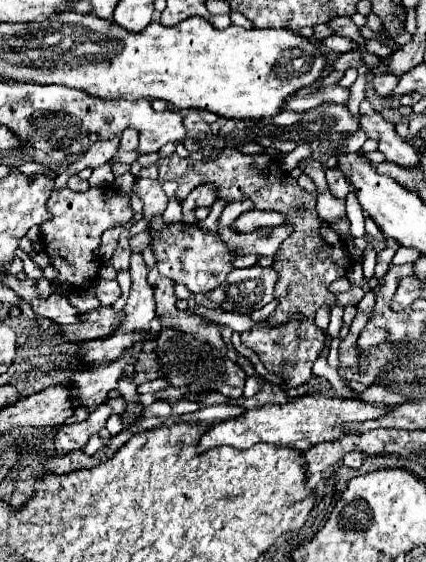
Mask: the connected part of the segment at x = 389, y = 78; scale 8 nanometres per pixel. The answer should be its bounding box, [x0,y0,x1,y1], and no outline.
[374,73,398,97]

